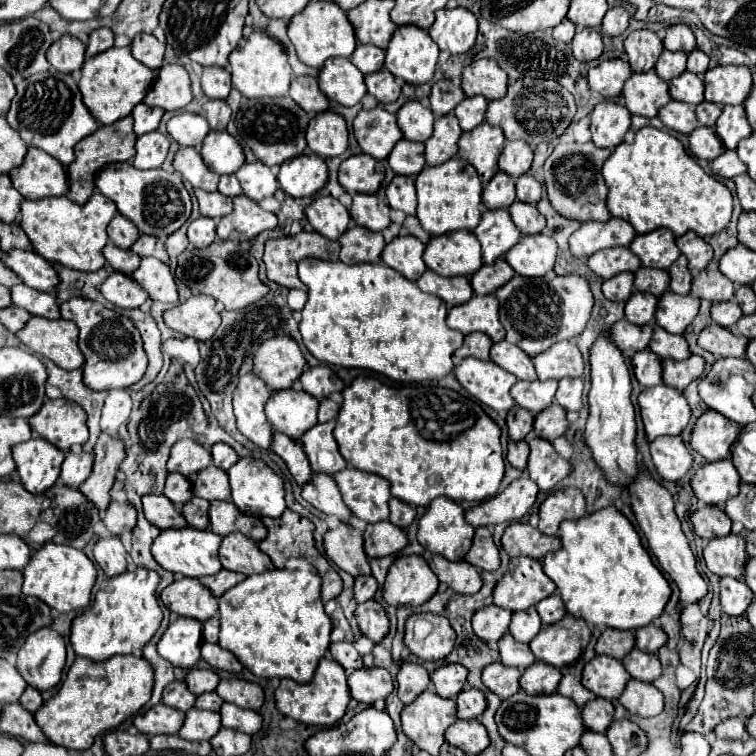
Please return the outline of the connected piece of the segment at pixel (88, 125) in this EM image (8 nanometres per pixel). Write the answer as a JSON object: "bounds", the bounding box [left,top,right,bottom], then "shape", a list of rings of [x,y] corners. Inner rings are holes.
{"bounds":[8,69,98,165],"shape":[[[50,69],[24,79],[16,89],[18,93],[8,111],[8,123],[12,129],[16,129],[28,145],[50,153],[64,165],[70,165],[74,161],[74,145],[98,129],[98,121],[86,109],[76,81],[66,73]]]}

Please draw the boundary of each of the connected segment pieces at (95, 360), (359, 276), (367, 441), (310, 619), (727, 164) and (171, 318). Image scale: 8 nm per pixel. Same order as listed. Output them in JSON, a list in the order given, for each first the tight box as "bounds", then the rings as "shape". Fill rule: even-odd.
[{"bounds":[60,297,148,391],"shape":[[[74,297],[64,301],[60,305],[60,311],[64,319],[74,321],[80,329],[78,345],[86,357],[82,367],[84,385],[96,391],[112,391],[112,389],[128,389],[130,385],[142,379],[142,375],[146,373],[148,357],[142,347],[140,331],[134,327],[134,323],[128,317],[84,297]]]},{"bounds":[298,259,464,383],"shape":[[[302,259],[298,263],[298,277],[308,287],[308,301],[302,309],[300,321],[300,335],[306,349],[318,361],[346,369],[370,369],[398,383],[442,379],[452,371],[452,353],[462,345],[464,335],[446,325],[444,319],[448,309],[444,301],[420,291],[416,283],[408,281],[388,265],[344,265],[342,261],[330,263],[322,259]]]},{"bounds":[334,377,504,507],"shape":[[[356,377],[344,391],[344,403],[336,417],[334,437],[338,441],[340,453],[348,465],[382,475],[390,481],[390,493],[412,507],[428,507],[430,501],[438,495],[450,497],[452,501],[486,501],[494,497],[502,475],[504,459],[500,447],[500,427],[484,413],[480,403],[474,397],[460,395],[446,387],[422,385],[418,387],[388,387],[374,377]],[[412,399],[416,401],[418,417],[412,413]]]},{"bounds":[218,557,332,683],"shape":[[[302,557],[290,558],[282,569],[246,577],[236,589],[228,589],[219,599],[220,632],[218,645],[232,651],[236,659],[256,677],[288,677],[296,683],[308,683],[330,645],[332,621],[320,601],[320,575]]]},{"bounds":[712,151,746,177],"shape":[[[726,151],[718,159],[714,159],[712,171],[714,171],[714,175],[720,175],[720,177],[736,177],[740,173],[746,173],[744,163],[738,159],[736,151]]]},{"bounds":[164,295,220,341],"shape":[[[192,295],[182,305],[176,305],[164,313],[164,321],[170,329],[194,337],[198,341],[210,339],[220,327],[220,313],[214,309],[216,301],[208,295]]]}]

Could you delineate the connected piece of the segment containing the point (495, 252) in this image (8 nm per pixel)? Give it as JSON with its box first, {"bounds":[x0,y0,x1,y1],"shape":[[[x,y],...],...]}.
{"bounds":[474,209,520,265],"shape":[[[486,209],[478,227],[474,229],[474,235],[482,243],[482,259],[488,265],[492,265],[492,261],[502,257],[504,253],[508,253],[508,249],[512,249],[520,239],[520,231],[516,229],[506,209]]]}

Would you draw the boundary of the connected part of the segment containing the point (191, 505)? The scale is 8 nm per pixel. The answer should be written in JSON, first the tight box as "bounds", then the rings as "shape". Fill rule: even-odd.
{"bounds":[182,497,210,529],"shape":[[[192,497],[184,507],[182,507],[182,515],[186,517],[190,527],[196,529],[208,529],[210,521],[208,521],[208,507],[210,503],[206,499],[200,497]]]}

